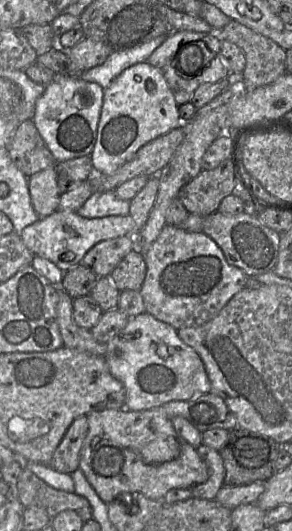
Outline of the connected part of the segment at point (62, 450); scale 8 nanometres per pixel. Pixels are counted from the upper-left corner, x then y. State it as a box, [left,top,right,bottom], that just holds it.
[49,416,88,474]

